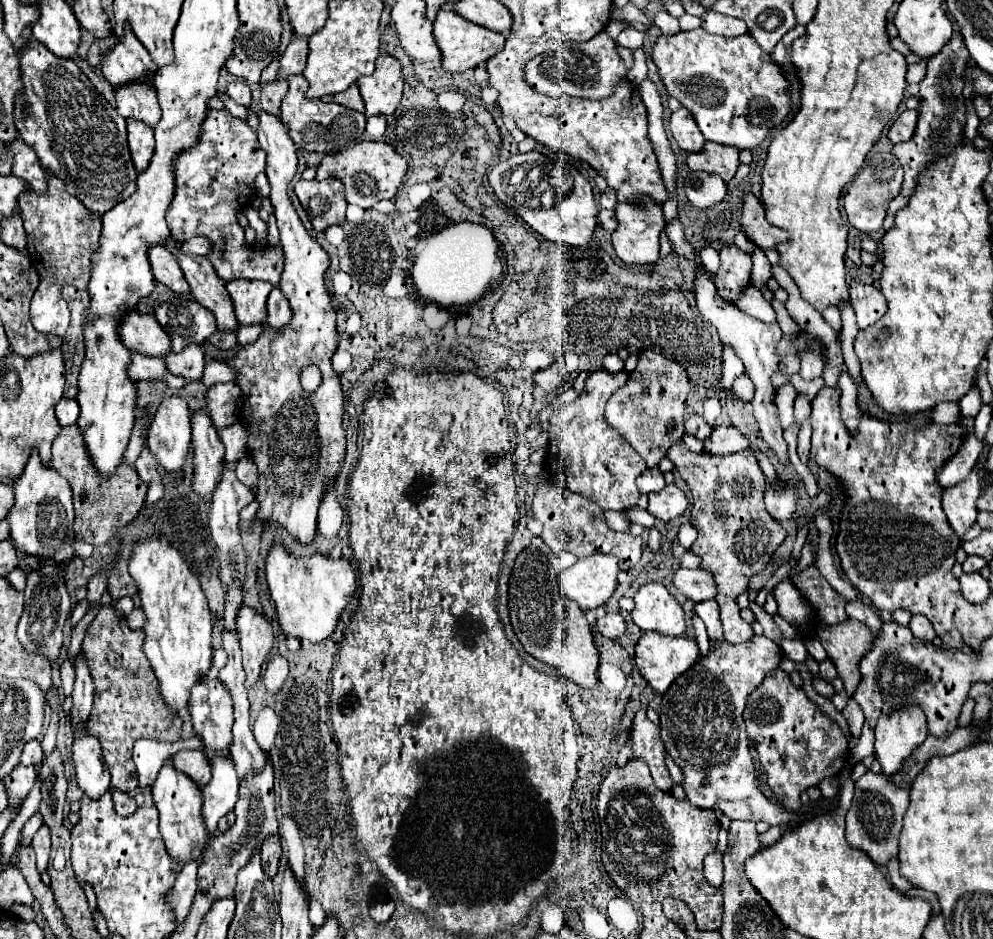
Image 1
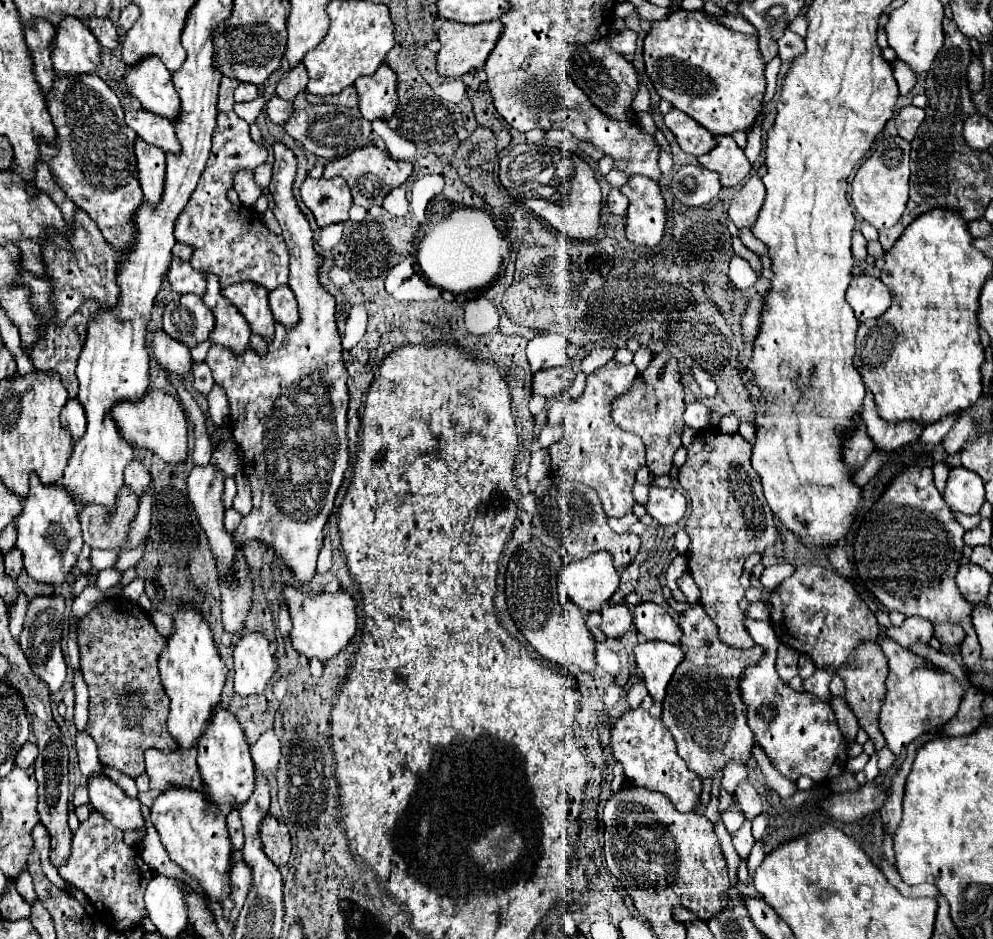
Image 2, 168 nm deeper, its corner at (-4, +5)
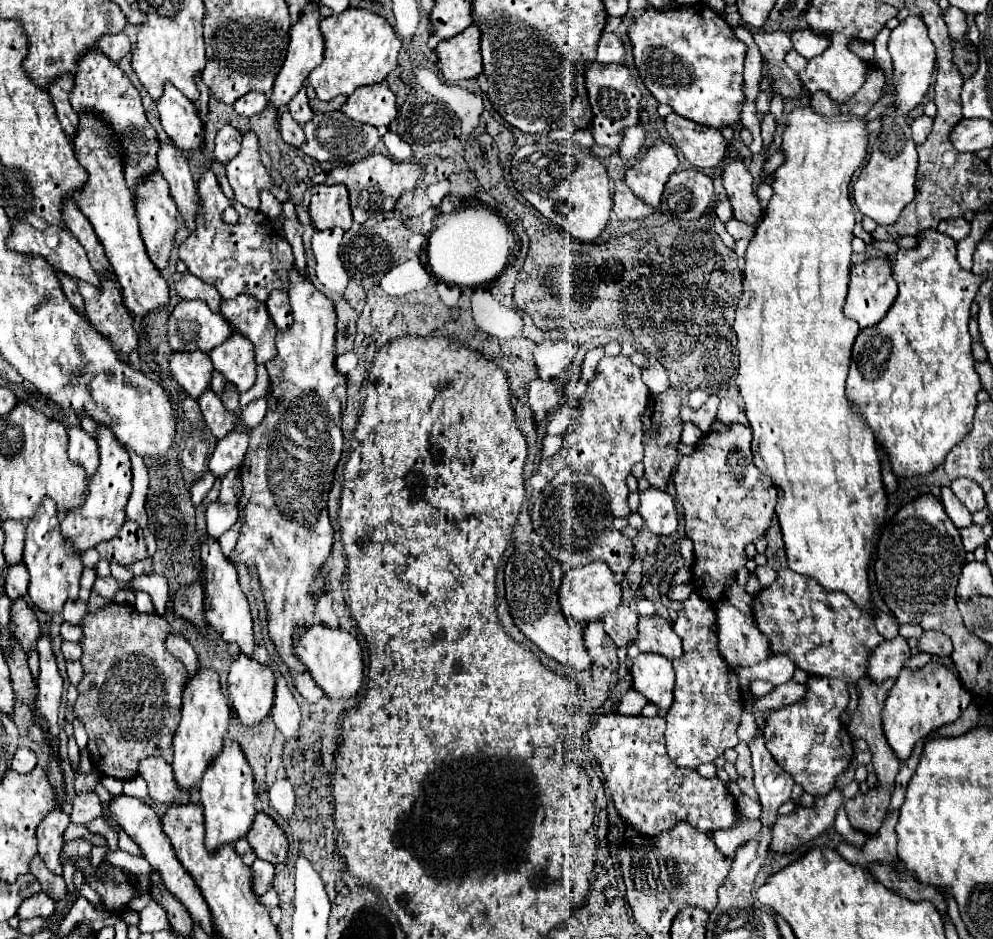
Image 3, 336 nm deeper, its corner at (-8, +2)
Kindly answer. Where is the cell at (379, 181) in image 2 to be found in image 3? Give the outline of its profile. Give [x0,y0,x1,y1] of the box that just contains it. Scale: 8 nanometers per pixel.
[326,153,422,223]

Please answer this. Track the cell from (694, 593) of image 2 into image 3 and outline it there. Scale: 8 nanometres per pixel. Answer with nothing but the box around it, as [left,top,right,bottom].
[668,583,692,601]

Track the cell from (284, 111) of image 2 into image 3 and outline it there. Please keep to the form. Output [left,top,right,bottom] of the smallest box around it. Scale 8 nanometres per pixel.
[278,111,304,147]

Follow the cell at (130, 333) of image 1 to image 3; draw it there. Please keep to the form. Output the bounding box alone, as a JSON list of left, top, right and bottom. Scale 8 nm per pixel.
[170,353,214,399]

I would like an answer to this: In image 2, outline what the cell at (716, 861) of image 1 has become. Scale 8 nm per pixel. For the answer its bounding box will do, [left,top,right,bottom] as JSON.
[722,794,744,834]

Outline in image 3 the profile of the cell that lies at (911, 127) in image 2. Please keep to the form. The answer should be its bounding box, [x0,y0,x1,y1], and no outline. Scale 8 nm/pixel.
[912,115,932,145]

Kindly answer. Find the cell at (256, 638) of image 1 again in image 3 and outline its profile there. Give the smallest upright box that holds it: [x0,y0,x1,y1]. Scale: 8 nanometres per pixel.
[228,655,274,725]

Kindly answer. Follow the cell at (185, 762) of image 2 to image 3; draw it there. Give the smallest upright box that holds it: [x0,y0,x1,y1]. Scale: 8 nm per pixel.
[140,757,190,803]

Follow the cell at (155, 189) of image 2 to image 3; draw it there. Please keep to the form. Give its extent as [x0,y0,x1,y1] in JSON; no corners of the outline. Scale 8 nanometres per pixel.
[136,169,178,269]

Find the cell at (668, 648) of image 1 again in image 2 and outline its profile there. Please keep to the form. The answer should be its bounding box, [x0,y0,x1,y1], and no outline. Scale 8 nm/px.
[634,642,684,702]

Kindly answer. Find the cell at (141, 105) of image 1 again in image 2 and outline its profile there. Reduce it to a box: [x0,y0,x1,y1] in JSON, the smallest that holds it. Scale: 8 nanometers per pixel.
[126,110,180,154]

